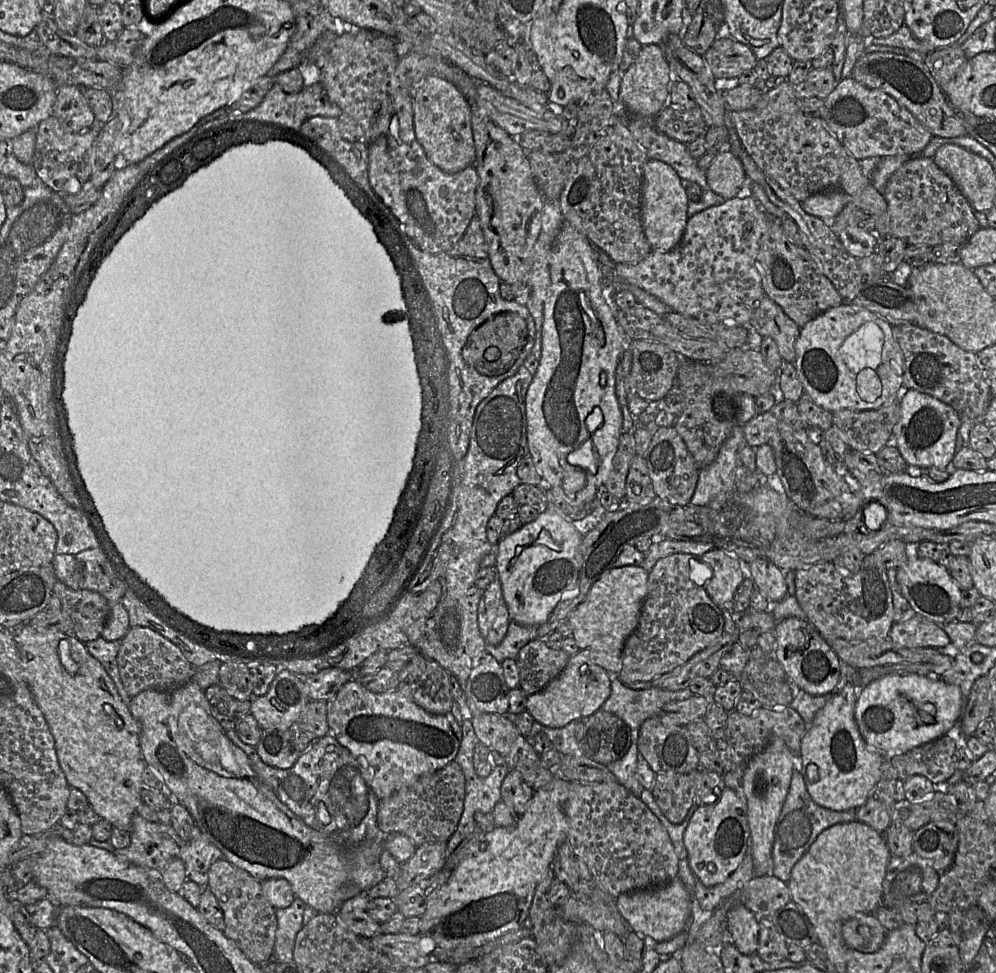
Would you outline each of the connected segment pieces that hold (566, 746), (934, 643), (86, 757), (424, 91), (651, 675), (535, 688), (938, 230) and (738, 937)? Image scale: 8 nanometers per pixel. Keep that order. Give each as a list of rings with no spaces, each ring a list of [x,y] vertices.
[[[585,719],[573,720],[561,728],[546,727],[534,721],[530,732],[524,737],[531,740],[537,733],[543,732],[551,741],[553,747],[562,755],[580,757],[584,753],[581,749],[580,742],[575,737],[575,727],[577,723],[584,721]]]
[[[917,614],[906,622],[894,623],[887,638],[905,648],[939,648],[950,644],[941,625]]]
[[[21,625],[13,632],[24,677],[54,737],[58,762],[69,786],[85,794],[101,819],[130,833],[132,818],[142,803],[142,773],[147,765],[140,747],[140,723],[132,716],[129,706],[121,699],[101,663],[89,654],[85,644],[73,634],[29,625]]]
[[[438,76],[426,77],[413,93],[414,129],[429,160],[446,173],[457,173],[475,165],[476,149],[471,107],[463,93]]]
[[[676,553],[656,562],[648,573],[647,595],[641,609],[638,626],[628,637],[622,650],[621,669],[617,673],[622,683],[650,682],[683,665],[723,634],[722,611],[705,589],[712,575],[712,567],[701,562],[700,556],[692,554]]]
[[[545,639],[531,640],[515,659],[519,668],[519,688],[527,696],[541,691],[563,671],[569,657],[561,649],[550,648]]]
[[[911,158],[901,165],[890,177],[883,196],[888,207],[888,237],[899,238],[907,245],[927,245],[932,248],[944,243],[953,243],[962,246],[980,228],[969,201],[951,178],[935,164],[933,158]]]
[[[735,905],[727,914],[727,930],[731,933],[733,944],[746,955],[757,952],[759,942],[759,920],[744,905]]]

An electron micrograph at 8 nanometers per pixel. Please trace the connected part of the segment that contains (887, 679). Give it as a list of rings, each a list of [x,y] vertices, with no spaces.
[[[917,674],[887,675],[860,690],[854,718],[866,741],[888,758],[931,742],[943,735],[958,734],[965,699],[957,685]]]

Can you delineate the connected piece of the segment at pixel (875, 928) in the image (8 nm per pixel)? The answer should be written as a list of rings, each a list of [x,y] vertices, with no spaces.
[[[857,914],[842,926],[842,937],[847,947],[863,953],[879,950],[887,932],[874,914]]]

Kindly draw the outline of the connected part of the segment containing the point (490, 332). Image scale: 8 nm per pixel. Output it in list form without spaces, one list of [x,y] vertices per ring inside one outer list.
[[[507,312],[496,315],[468,337],[463,349],[464,361],[485,376],[498,376],[508,371],[517,361],[528,338],[526,320],[516,313]]]

